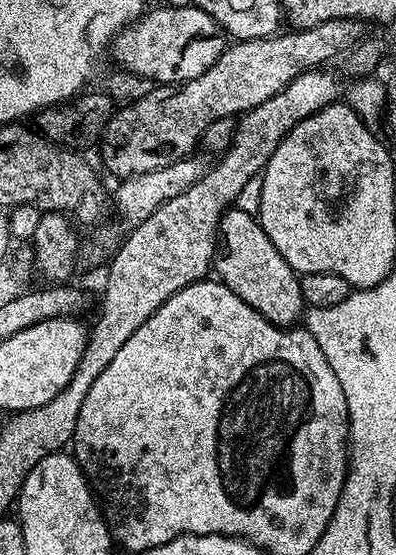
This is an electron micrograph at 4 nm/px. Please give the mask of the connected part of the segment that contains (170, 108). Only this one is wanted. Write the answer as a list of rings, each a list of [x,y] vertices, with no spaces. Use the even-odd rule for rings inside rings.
[[[332,18],[331,20],[323,20],[319,24],[315,24],[306,30],[294,29],[293,34],[285,34],[286,32],[278,32],[272,38],[256,38],[255,40],[237,40],[232,44],[226,45],[223,56],[219,56],[219,60],[215,60],[215,64],[211,64],[211,68],[207,68],[207,72],[203,72],[203,76],[195,76],[195,80],[183,82],[180,84],[157,84],[154,85],[144,96],[137,98],[135,104],[130,106],[122,106],[114,113],[113,119],[107,124],[107,128],[101,133],[99,139],[99,147],[101,146],[101,162],[113,174],[118,174],[118,179],[124,180],[133,174],[142,174],[143,172],[151,172],[155,168],[163,165],[163,160],[176,160],[194,153],[193,145],[202,141],[202,134],[206,128],[220,118],[233,118],[245,114],[251,108],[255,108],[259,104],[263,104],[263,100],[271,100],[271,96],[275,96],[275,92],[279,92],[287,84],[291,84],[291,80],[295,80],[303,72],[314,68],[324,67],[329,64],[336,54],[352,51],[353,47],[362,41],[361,35],[362,23],[356,18]]]

